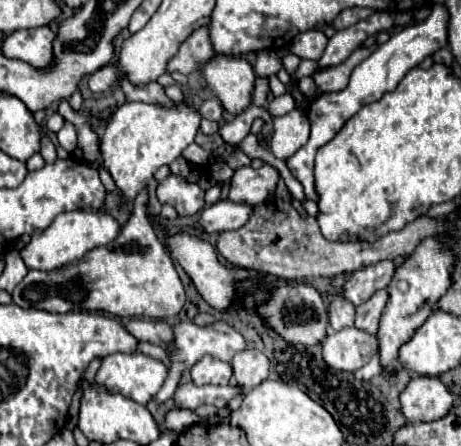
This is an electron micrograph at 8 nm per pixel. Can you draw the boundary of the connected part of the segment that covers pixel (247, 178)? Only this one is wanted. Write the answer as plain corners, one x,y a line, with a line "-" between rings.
263,163
263,167
257,171
251,167
239,167
229,183
229,199
247,201
251,205
265,203
267,199
275,197
279,179
279,171
269,163

